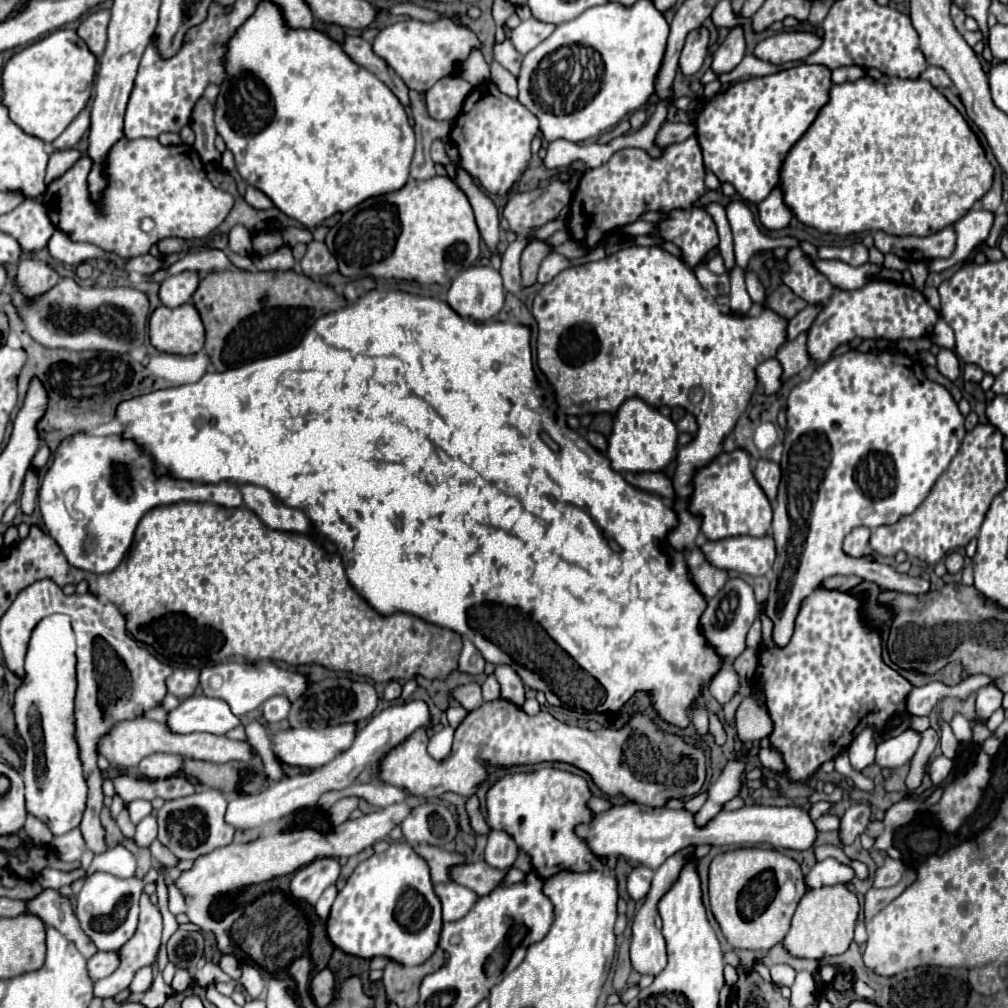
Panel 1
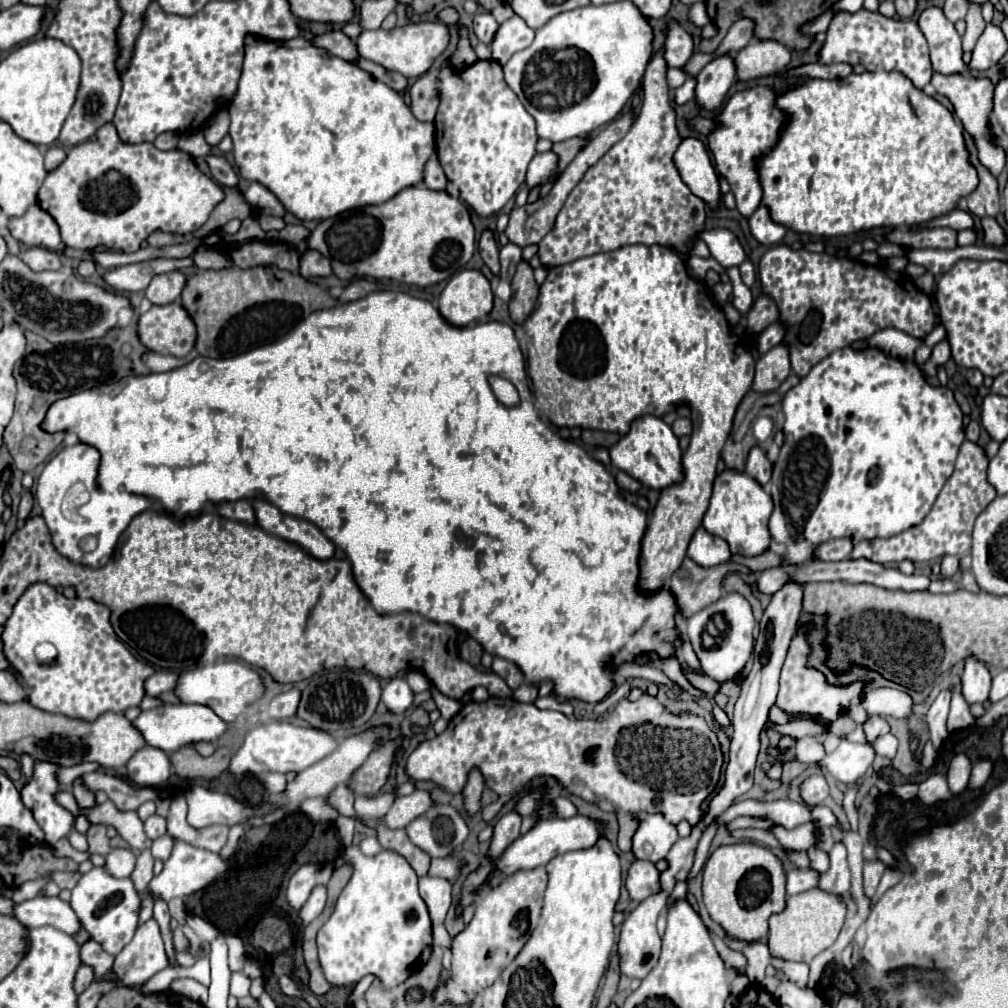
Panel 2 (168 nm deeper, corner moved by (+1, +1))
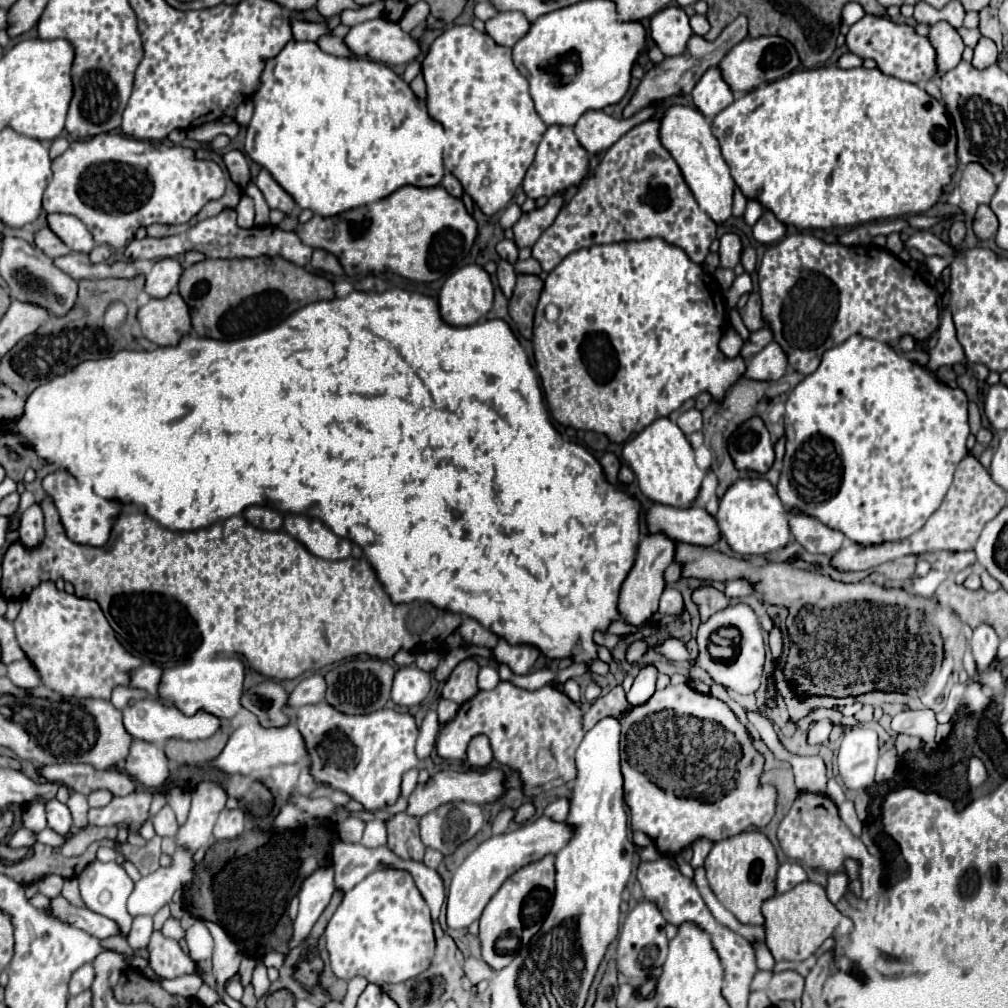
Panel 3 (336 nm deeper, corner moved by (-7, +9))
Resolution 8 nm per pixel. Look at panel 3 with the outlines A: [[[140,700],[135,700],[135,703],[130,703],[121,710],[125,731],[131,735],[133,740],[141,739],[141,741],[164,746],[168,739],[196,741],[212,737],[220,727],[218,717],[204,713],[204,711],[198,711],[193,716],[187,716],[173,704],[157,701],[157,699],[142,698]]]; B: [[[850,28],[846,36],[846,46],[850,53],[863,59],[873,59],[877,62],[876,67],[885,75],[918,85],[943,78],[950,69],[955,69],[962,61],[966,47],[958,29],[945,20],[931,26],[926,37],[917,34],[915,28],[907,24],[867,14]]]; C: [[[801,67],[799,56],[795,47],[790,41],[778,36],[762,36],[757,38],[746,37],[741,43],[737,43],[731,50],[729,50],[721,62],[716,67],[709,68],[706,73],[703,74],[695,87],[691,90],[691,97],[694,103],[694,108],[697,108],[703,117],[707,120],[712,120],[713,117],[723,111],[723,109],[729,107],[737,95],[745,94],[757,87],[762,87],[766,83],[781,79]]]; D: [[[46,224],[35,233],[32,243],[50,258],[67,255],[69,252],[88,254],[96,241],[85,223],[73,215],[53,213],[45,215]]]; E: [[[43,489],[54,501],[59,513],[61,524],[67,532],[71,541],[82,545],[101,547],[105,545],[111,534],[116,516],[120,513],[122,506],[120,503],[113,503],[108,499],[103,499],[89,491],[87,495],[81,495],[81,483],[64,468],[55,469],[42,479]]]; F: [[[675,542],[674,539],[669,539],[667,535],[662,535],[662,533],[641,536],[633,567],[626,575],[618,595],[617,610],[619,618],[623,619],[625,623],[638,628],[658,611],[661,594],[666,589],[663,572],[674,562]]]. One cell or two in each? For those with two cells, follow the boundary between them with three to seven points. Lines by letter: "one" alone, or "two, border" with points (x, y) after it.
A: one
B: two, border (926, 36), (934, 49), (934, 78)
C: two, border (716, 66), (724, 82), (736, 95)
D: two, border (45, 224), (58, 237), (70, 251)
E: one
F: one

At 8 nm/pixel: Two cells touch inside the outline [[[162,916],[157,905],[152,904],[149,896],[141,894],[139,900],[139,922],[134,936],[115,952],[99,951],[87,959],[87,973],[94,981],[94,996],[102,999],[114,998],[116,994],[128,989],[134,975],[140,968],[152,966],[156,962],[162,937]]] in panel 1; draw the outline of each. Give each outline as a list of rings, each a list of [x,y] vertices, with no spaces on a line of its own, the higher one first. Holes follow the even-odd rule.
[[[141,894],[139,900],[139,922],[134,936],[118,950],[119,965],[115,967],[114,972],[106,978],[94,981],[94,996],[102,999],[114,998],[116,994],[128,989],[134,975],[140,971],[140,968],[152,966],[156,962],[158,950],[160,948],[162,937],[162,916],[157,905],[152,904],[149,896]]]
[[[99,951],[90,959],[87,959],[87,973],[92,981],[106,978],[114,972],[119,965],[118,952]]]

